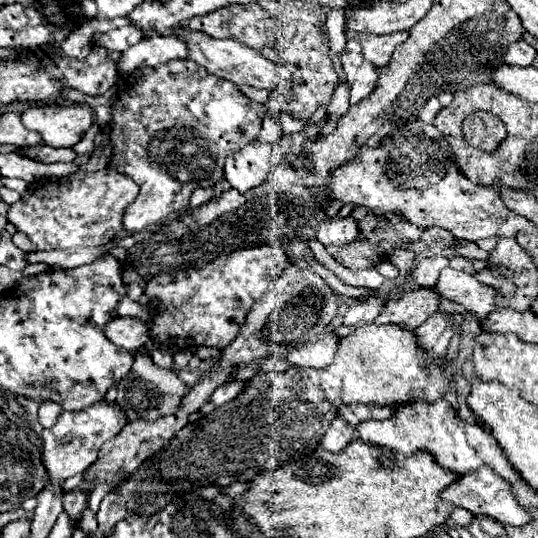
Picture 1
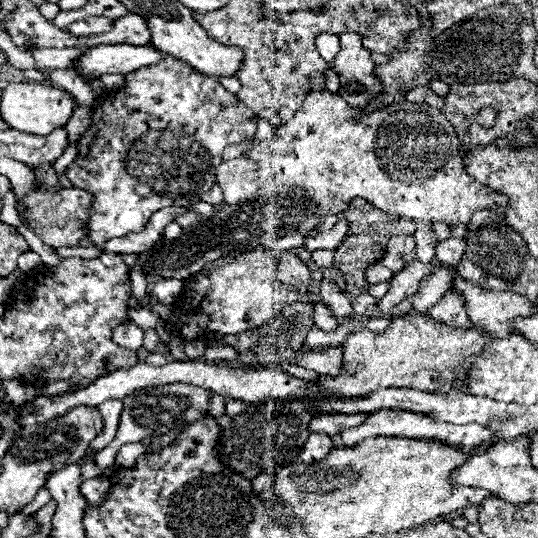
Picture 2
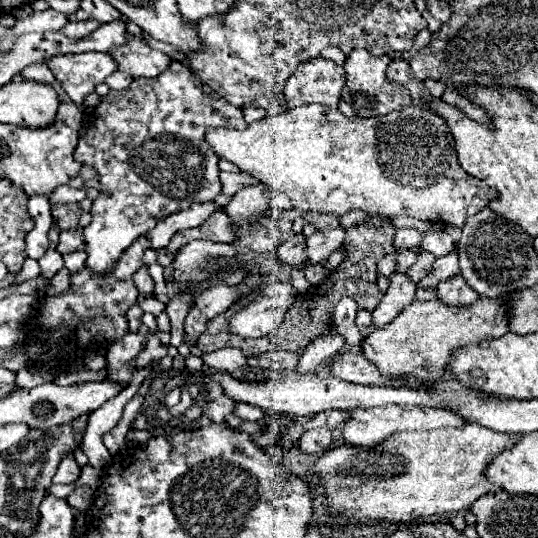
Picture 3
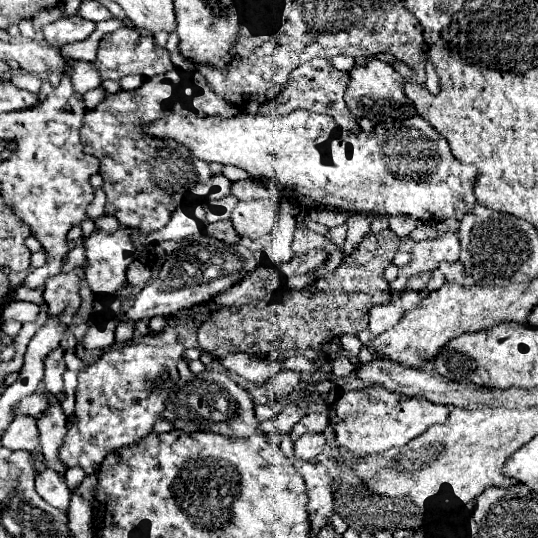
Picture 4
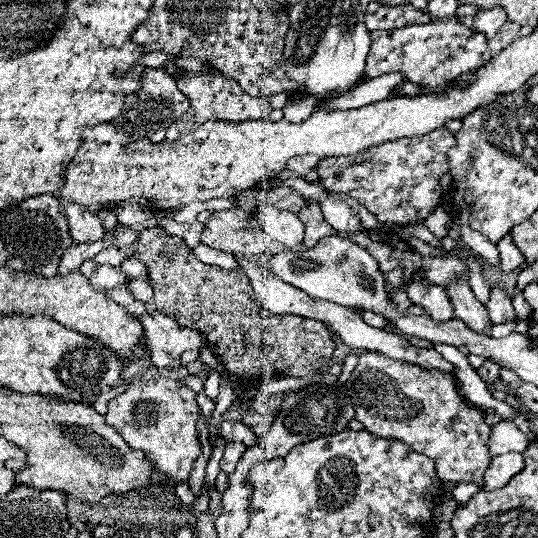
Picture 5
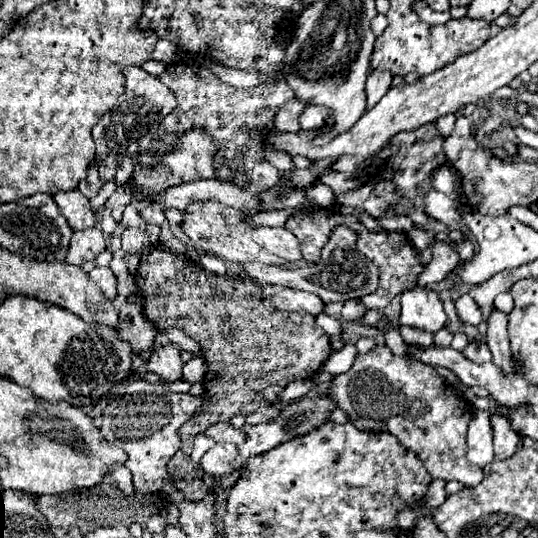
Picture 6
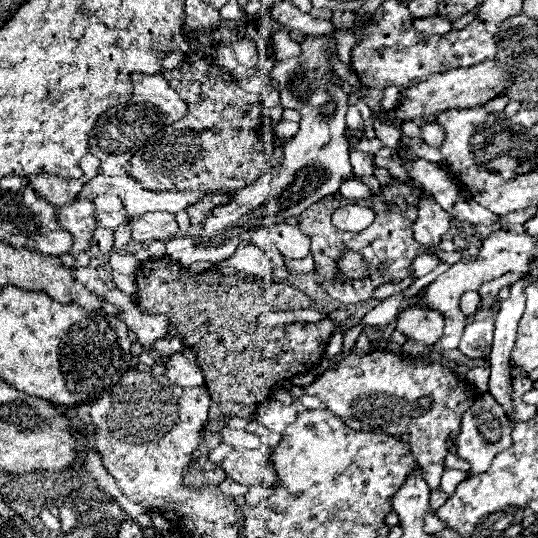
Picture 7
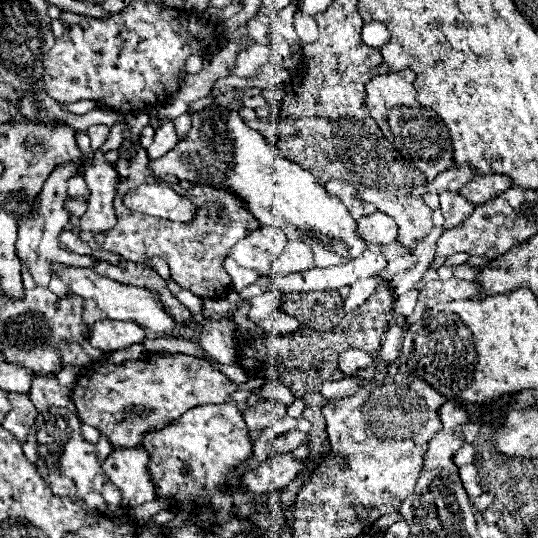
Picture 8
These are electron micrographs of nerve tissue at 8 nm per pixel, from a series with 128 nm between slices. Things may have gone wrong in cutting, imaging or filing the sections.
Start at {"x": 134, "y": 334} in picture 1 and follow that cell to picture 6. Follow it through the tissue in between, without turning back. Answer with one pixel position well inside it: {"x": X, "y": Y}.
{"x": 378, "y": 392}

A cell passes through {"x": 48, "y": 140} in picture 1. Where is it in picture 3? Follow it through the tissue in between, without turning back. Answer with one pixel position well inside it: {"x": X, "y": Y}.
{"x": 21, "y": 103}

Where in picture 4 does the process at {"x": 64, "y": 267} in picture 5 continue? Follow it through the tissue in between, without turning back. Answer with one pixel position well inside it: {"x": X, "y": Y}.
{"x": 455, "y": 272}

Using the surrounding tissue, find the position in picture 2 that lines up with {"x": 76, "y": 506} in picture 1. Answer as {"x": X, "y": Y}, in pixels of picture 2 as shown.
{"x": 63, "y": 504}

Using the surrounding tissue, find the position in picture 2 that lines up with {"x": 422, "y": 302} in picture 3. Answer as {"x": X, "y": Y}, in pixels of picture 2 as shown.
{"x": 420, "y": 300}

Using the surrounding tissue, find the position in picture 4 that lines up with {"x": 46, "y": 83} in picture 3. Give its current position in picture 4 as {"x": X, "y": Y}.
{"x": 46, "y": 83}

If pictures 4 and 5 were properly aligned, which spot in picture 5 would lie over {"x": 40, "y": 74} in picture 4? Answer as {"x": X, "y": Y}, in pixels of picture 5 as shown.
{"x": 503, "y": 71}

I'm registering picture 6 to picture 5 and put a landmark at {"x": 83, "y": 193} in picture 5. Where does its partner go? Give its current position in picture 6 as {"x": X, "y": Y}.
{"x": 85, "y": 195}

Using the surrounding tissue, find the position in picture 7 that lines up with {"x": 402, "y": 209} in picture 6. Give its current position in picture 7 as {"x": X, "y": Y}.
{"x": 402, "y": 207}

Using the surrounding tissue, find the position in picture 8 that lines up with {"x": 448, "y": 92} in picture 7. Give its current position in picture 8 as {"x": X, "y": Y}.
{"x": 86, "y": 87}

